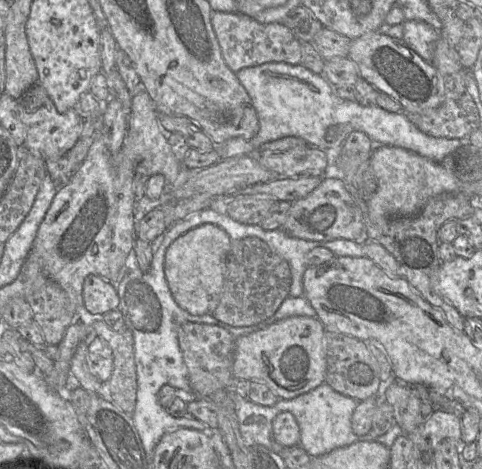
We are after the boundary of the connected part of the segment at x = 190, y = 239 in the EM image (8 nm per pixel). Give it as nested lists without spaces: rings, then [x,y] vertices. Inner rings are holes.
[[[205,223],[176,238],[166,250],[165,277],[175,302],[192,315],[212,312],[223,288],[231,239],[221,227]]]

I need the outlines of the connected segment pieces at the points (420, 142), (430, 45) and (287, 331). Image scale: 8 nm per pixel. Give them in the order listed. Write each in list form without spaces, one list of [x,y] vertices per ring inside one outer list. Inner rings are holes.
[[[269,62],[246,67],[235,73],[257,112],[259,130],[250,141],[255,147],[284,137],[299,137],[321,150],[340,148],[352,131],[364,132],[374,144],[390,145],[415,152],[441,163],[466,139],[434,137],[420,131],[404,112],[388,112],[378,105],[362,106],[340,98],[323,74],[315,74],[302,64]]]
[[[423,21],[403,22],[403,41],[427,62],[432,61],[434,46],[439,37],[440,32]]]
[[[291,316],[265,329],[235,338],[233,378],[238,380],[258,380],[264,382],[279,399],[292,399],[307,393],[325,382],[326,353],[325,327],[317,317]]]

